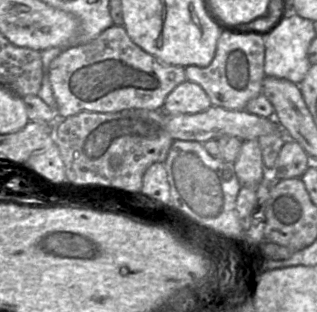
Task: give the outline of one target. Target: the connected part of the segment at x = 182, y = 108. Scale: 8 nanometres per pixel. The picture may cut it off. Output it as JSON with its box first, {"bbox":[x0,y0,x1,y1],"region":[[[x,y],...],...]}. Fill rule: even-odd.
{"bbox":[163,80,211,114],"region":[[[185,80],[167,95],[163,111],[166,114],[195,114],[207,110],[211,105],[200,85]]]}

